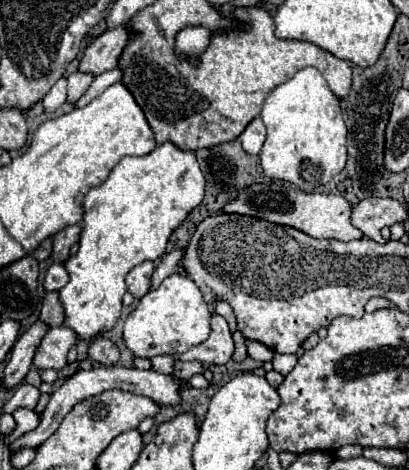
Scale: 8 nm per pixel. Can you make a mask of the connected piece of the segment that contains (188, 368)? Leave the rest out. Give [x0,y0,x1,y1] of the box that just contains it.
[174,360,204,380]

